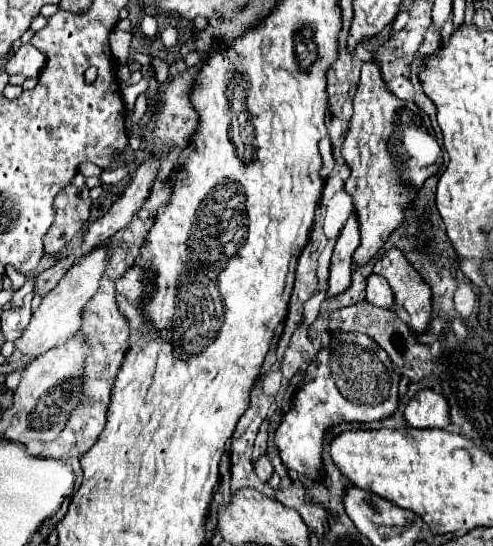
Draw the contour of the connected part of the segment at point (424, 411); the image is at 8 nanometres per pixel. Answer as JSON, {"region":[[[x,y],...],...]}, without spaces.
{"region":[[[422,389],[408,401],[408,405],[404,409],[404,419],[410,427],[442,429],[450,423],[448,403],[442,395],[430,391],[430,389]]]}

